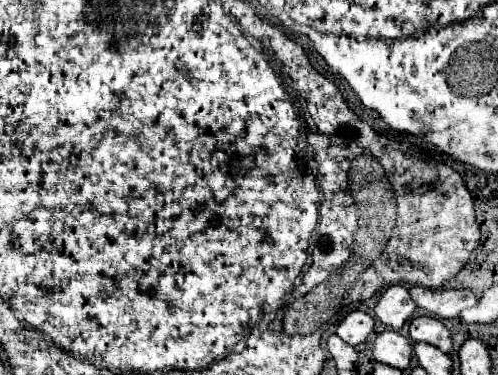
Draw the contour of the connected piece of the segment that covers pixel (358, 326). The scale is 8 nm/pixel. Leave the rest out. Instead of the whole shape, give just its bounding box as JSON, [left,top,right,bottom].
[337,311,373,345]

